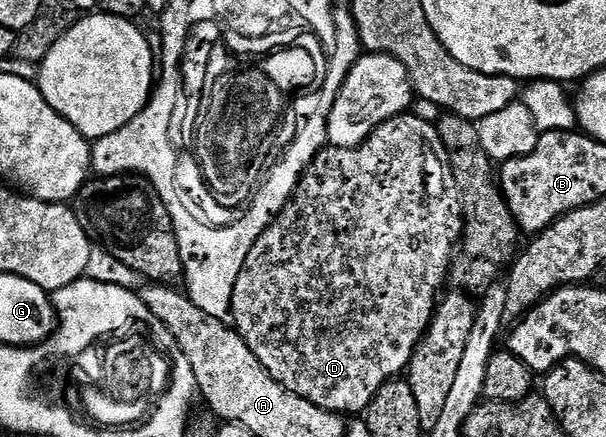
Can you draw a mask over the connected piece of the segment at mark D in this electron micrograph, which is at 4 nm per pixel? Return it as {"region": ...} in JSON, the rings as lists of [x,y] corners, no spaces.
{"region":[[[409,112],[398,114],[377,126],[356,148],[327,145],[312,159],[298,181],[290,202],[278,213],[274,223],[254,241],[252,252],[248,252],[248,260],[244,260],[244,268],[240,268],[240,276],[236,276],[230,309],[232,325],[244,344],[252,348],[256,360],[260,360],[266,371],[288,392],[333,414],[361,415],[368,404],[372,404],[372,396],[376,396],[386,382],[399,377],[409,367],[420,340],[430,326],[434,307],[438,305],[444,290],[442,285],[447,285],[450,264],[454,261],[456,247],[461,240],[462,201],[452,176],[450,156],[440,140],[437,125],[424,123]]]}

